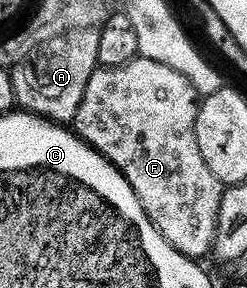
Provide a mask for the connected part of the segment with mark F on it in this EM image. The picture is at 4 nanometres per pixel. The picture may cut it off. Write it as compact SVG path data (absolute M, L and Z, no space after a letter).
M144 56L125 62L121 66L96 67L95 73L85 82L85 94L81 94L79 107L75 109L74 131L90 148L96 148L133 186L145 214L157 226L157 230L181 254L203 258L212 251L217 230L217 210L221 206L224 185L205 166L201 150L197 146L195 123L201 97L195 87L173 66L150 60Z

